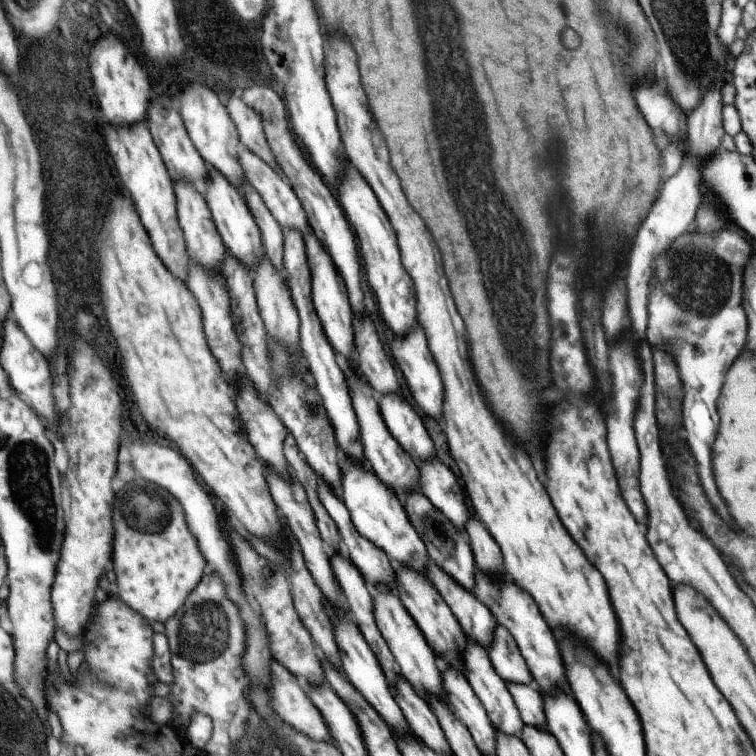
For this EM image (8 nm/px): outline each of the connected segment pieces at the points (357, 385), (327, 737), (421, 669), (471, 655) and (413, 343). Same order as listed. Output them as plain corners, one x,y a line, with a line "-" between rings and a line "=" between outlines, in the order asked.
347,371
347,392
351,396
351,404
357,416
357,425
359,426
359,442
364,450
364,458
369,464
369,469
380,478
381,484
385,484
391,489
396,496
403,500
403,495
407,492
419,491
419,470
411,458
407,456
407,452
401,450
401,446
393,440
393,436
387,432
381,416
379,416
379,408
375,404
373,398
376,396
371,386
357,374
349,376
=
273,660
271,668
272,680
269,683
269,692
274,697
274,712
277,712
282,722
313,742
329,742
333,745
335,740
329,728
325,726
324,717
313,705
300,680
293,677
276,660
=
376,584
370,587
370,591
375,608
376,628
383,634
388,649
391,650
396,665
399,666
400,678
405,678
405,682
411,686
413,692
422,699
435,696
446,702
443,684
441,684
441,667
436,655
429,648
428,642
424,640
424,634
412,620
411,614
404,608
403,602
396,596
393,589
387,588
385,584
=
468,640
464,652
464,666
463,677
467,680
481,706
483,706
489,724
497,733
501,732
503,736
507,734
507,736
520,737
520,733
524,730
524,722
521,721
520,712
516,708
512,694
508,692
507,684
501,680
499,674
492,668
487,649
=
417,326
413,328
413,332
409,332
409,336
401,336
393,342
391,346
391,354
397,362
397,366
401,368
403,376
405,376
405,382
409,386
409,392
413,396
413,400
417,402
417,406
431,418
439,418
441,416
441,380
439,380
439,372
433,364
433,358
431,358
431,352
427,350
427,342
425,342
425,336
423,336
423,330

